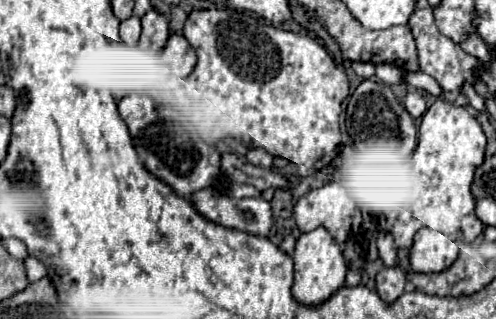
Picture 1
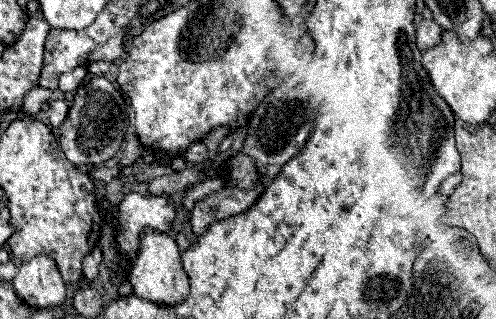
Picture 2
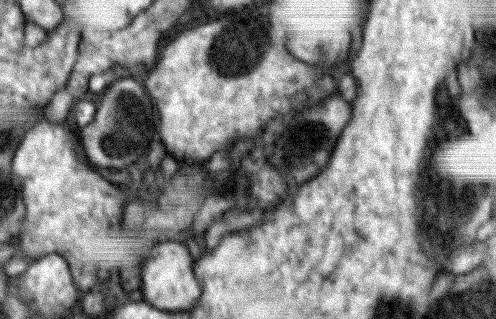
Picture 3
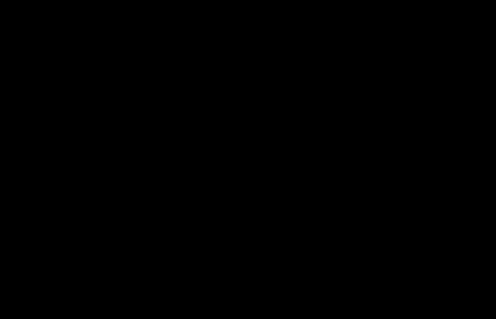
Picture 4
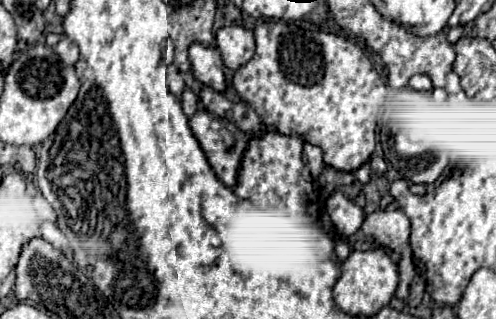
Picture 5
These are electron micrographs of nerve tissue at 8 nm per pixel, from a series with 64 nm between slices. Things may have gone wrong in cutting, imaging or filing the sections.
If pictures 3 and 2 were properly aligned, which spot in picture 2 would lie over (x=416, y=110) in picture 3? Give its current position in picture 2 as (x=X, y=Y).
(x=376, y=65)

